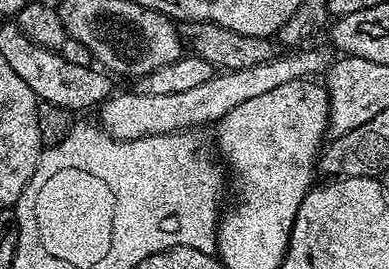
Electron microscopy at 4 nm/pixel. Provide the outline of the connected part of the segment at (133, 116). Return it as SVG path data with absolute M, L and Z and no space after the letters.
M313 46L291 49L270 62L256 64L256 68L215 73L214 78L189 89L188 92L166 96L142 95L135 92L115 93L97 107L97 125L109 138L127 142L149 134L172 134L191 128L202 128L198 126L204 125L205 122L217 123L218 119L223 118L232 108L236 108L236 104L244 104L244 100L264 96L264 92L272 92L272 88L280 88L280 84L301 82L325 75L332 65L331 51Z

